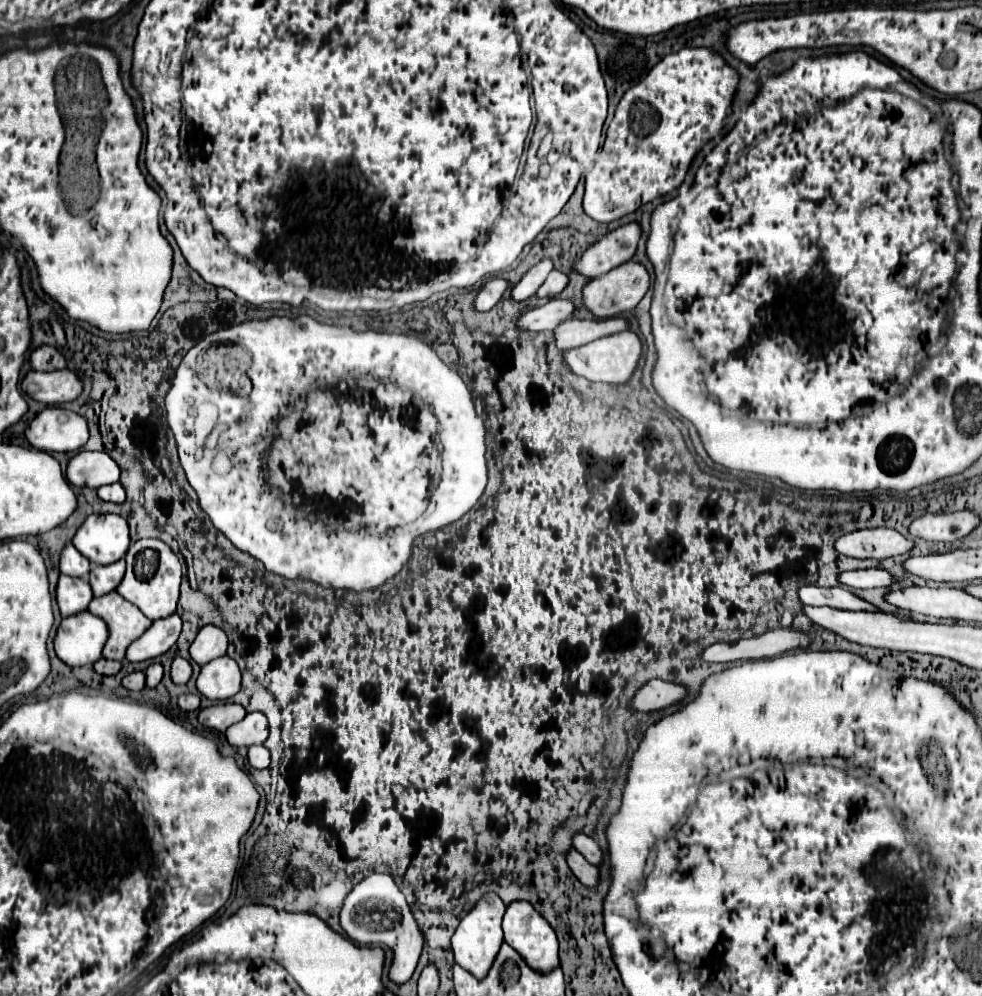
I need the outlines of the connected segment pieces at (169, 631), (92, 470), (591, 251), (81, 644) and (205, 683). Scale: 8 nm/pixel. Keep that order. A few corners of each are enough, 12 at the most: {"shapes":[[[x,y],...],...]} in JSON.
{"shapes":[[[178,614],[154,620],[126,650],[144,662],[172,648],[182,630]],[[76,452],[66,468],[74,486],[118,482],[106,452]],[[626,224],[588,246],[574,272],[596,278],[630,260],[640,226]],[[84,610],[60,622],[54,650],[68,666],[102,656],[106,624]],[[228,656],[202,666],[196,686],[210,700],[240,690],[240,668]]]}

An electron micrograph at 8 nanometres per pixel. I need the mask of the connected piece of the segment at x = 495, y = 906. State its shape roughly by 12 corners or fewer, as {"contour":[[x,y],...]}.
{"contour":[[482,896],[452,936],[456,962],[484,978],[502,944],[500,896]]}

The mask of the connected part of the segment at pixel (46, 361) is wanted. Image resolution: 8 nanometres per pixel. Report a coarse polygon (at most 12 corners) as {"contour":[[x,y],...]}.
{"contour":[[52,346],[30,352],[30,366],[38,372],[60,370],[64,356]]}

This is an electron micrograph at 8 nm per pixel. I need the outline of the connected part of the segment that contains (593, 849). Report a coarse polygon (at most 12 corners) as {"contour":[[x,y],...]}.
{"contour":[[576,832],[572,846],[592,864],[602,862],[594,838]]}

